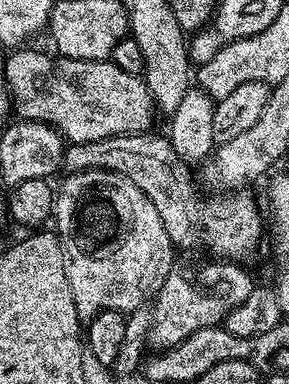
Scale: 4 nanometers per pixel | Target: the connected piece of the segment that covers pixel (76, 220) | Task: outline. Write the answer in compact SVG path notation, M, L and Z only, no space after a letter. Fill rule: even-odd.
M76 171L68 174L66 178L67 180L55 191L53 227L59 236L60 243L63 244L63 254L67 257L67 276L69 285L73 289L73 301L77 305L80 320L90 321L94 315L100 315L103 311L130 313L142 308L147 303L146 299L151 301L156 298L161 285L165 285L165 277L169 277L172 267L177 263L177 259L175 259L177 248L165 229L165 221L161 221L161 213L157 213L157 205L153 205L153 201L149 201L149 197L145 193L141 193L141 189L137 189L137 185L133 185L133 181L129 181L116 171Z

